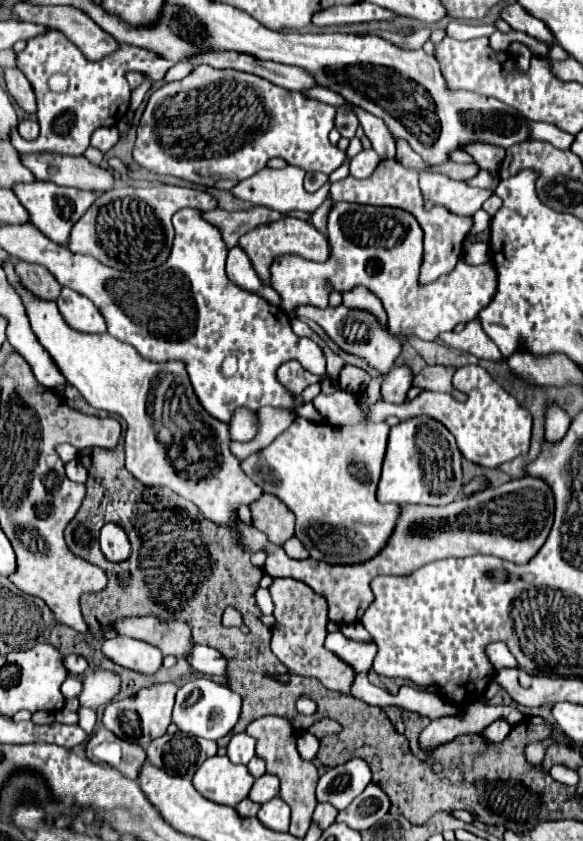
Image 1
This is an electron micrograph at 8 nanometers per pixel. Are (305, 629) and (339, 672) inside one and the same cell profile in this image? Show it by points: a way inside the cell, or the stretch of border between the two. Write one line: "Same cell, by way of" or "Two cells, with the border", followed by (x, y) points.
Same cell, by way of (300, 639)

